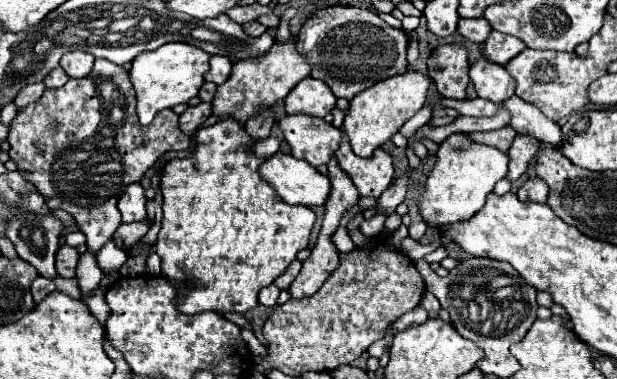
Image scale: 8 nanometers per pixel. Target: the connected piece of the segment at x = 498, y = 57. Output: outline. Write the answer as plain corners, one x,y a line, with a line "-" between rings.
491,32
489,38
483,42
483,50
481,50
481,56
483,58
489,58
491,62
495,64
501,64
505,66
511,58
515,58
519,52
523,52
527,46
517,40
515,36
507,36
507,34
501,34
501,32

